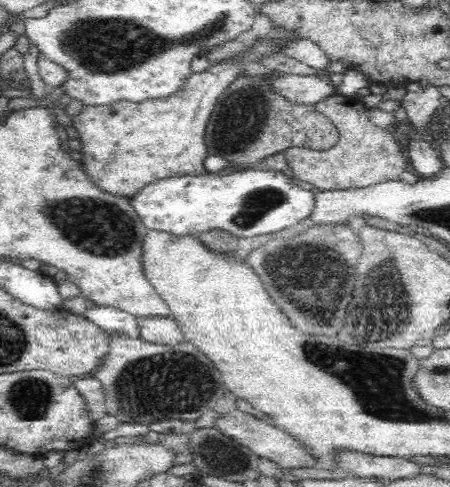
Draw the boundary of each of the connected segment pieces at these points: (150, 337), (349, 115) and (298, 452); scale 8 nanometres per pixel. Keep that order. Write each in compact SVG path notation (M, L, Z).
M140 316L138 321L138 336L144 342L173 344L186 338L172 316Z
M332 95L315 105L329 117L337 129L337 141L326 150L316 150L304 146L291 146L283 150L289 174L298 182L308 182L322 191L344 191L370 186L372 183L384 182L386 178L397 178L409 168L406 153L402 152L392 132L382 128L368 119L367 107L362 99L342 95Z
M238 409L227 413L220 412L216 416L216 420L214 420L214 429L220 431L220 434L224 434L224 436L234 440L234 442L246 446L246 448L249 448L259 457L268 458L268 460L280 465L280 467L291 469L302 467L303 463L307 466L317 466L318 464L312 460L312 457L308 456L308 453L304 453L304 449L296 444L292 436L272 424L272 422L269 422L266 418L262 421L262 419Z

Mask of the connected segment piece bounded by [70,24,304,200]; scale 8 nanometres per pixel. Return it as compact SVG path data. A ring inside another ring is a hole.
M272 24L264 36L256 36L250 46L228 60L211 64L204 72L190 72L172 94L160 98L113 99L106 103L83 103L78 114L70 116L81 142L80 168L88 180L108 194L132 200L140 191L167 178L209 175L204 160L207 151L206 128L222 93L240 75L260 66L272 54L283 53L304 36L302 27Z

